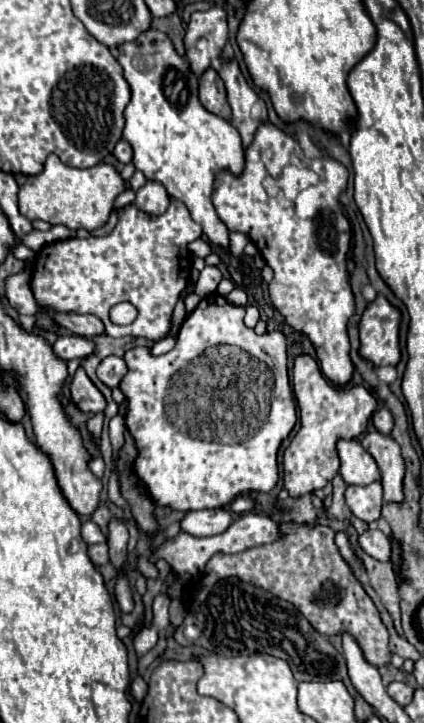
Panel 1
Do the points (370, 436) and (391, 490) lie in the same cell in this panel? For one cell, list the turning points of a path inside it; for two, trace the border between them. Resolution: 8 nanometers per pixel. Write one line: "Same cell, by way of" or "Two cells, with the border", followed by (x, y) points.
Same cell, by way of (382, 463)

